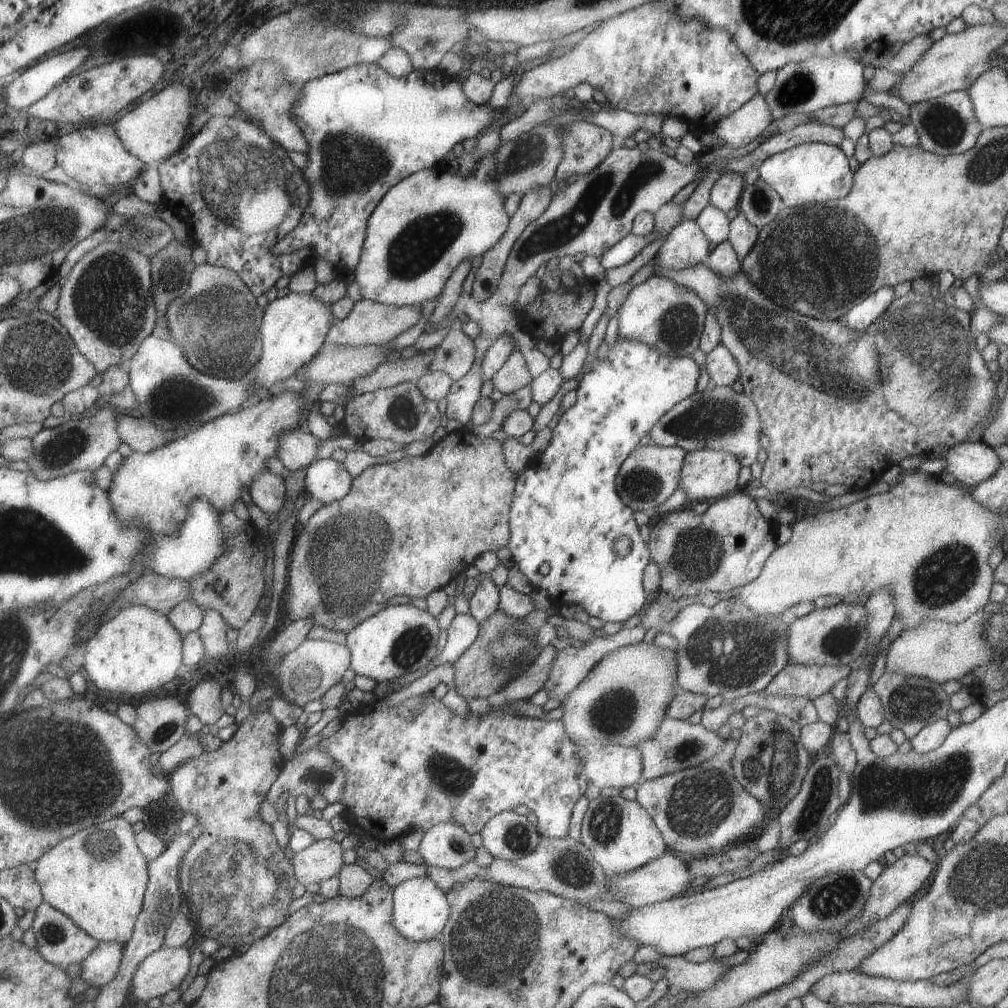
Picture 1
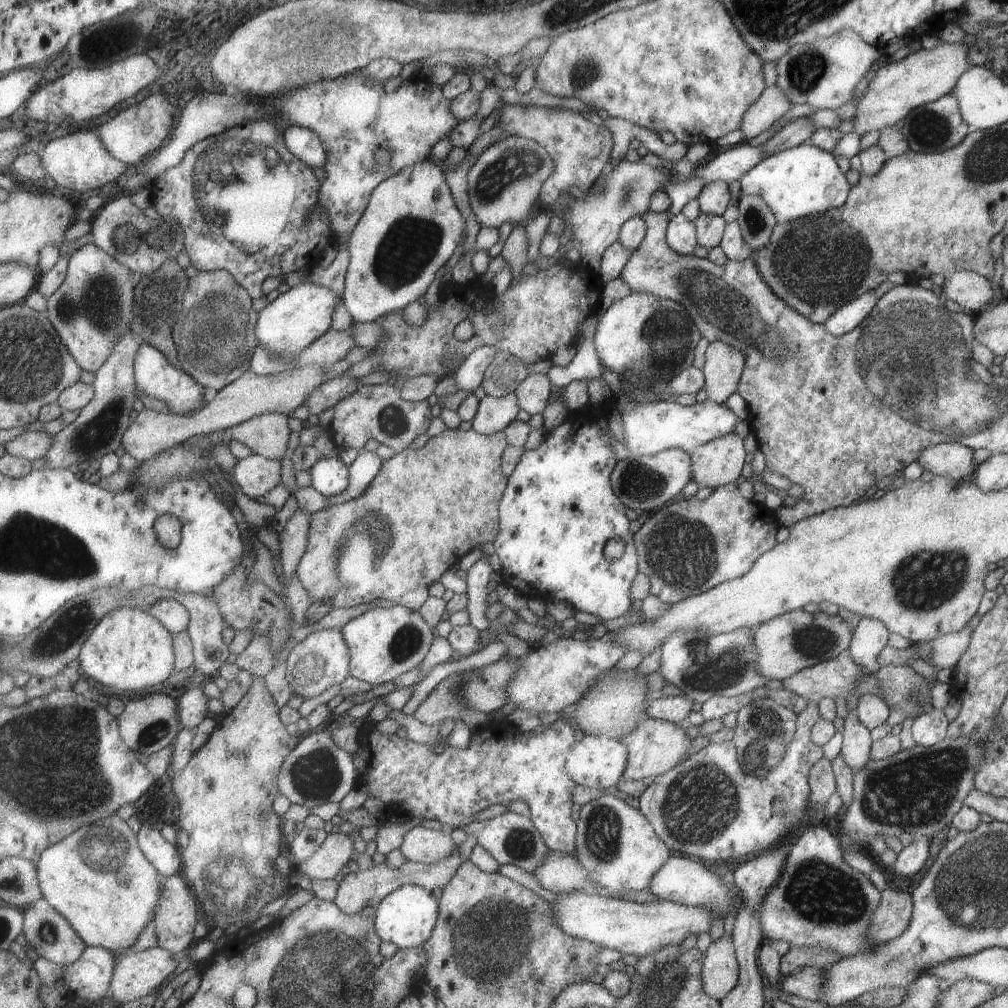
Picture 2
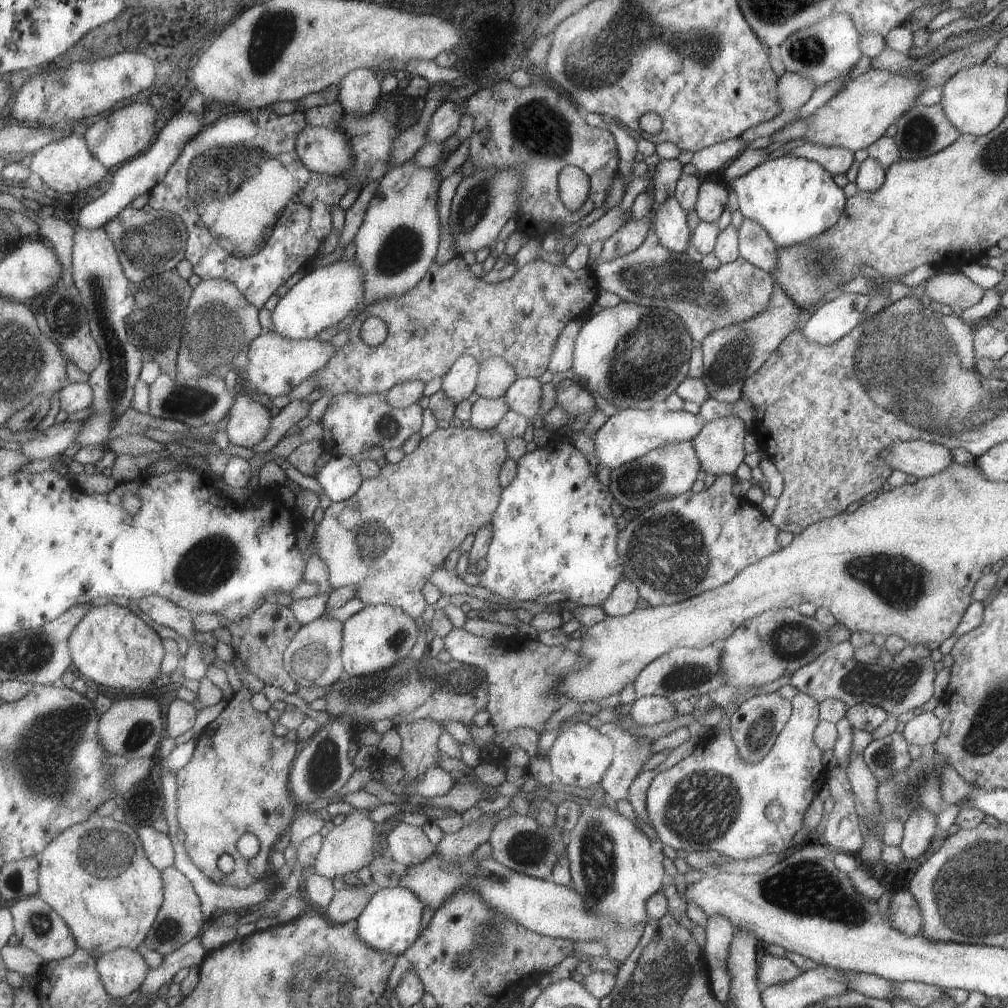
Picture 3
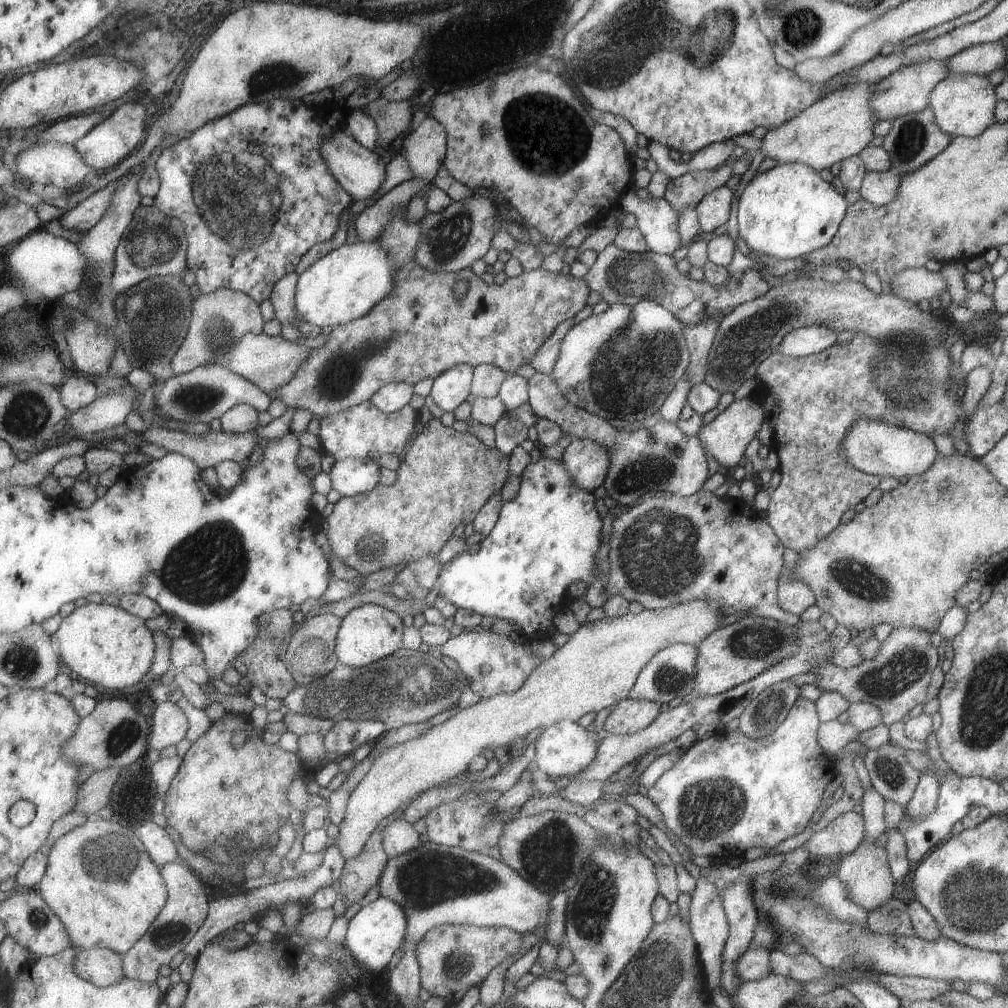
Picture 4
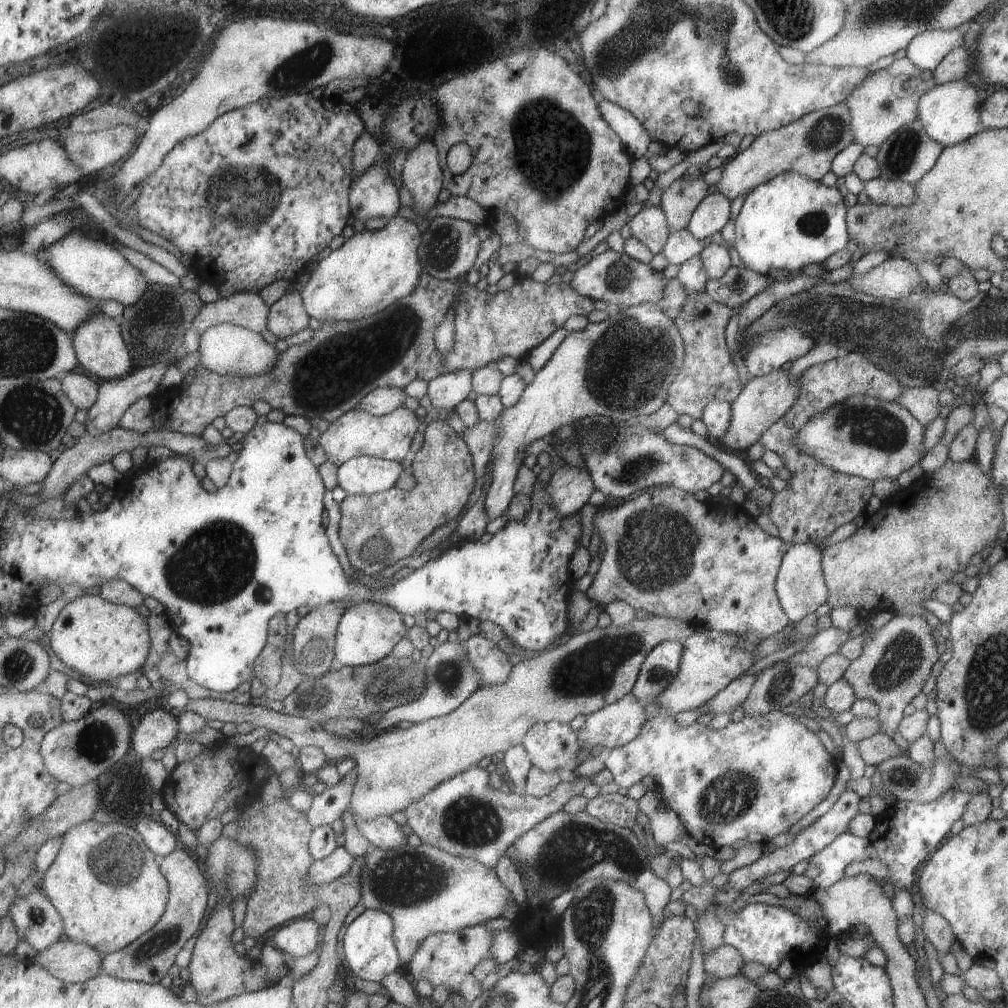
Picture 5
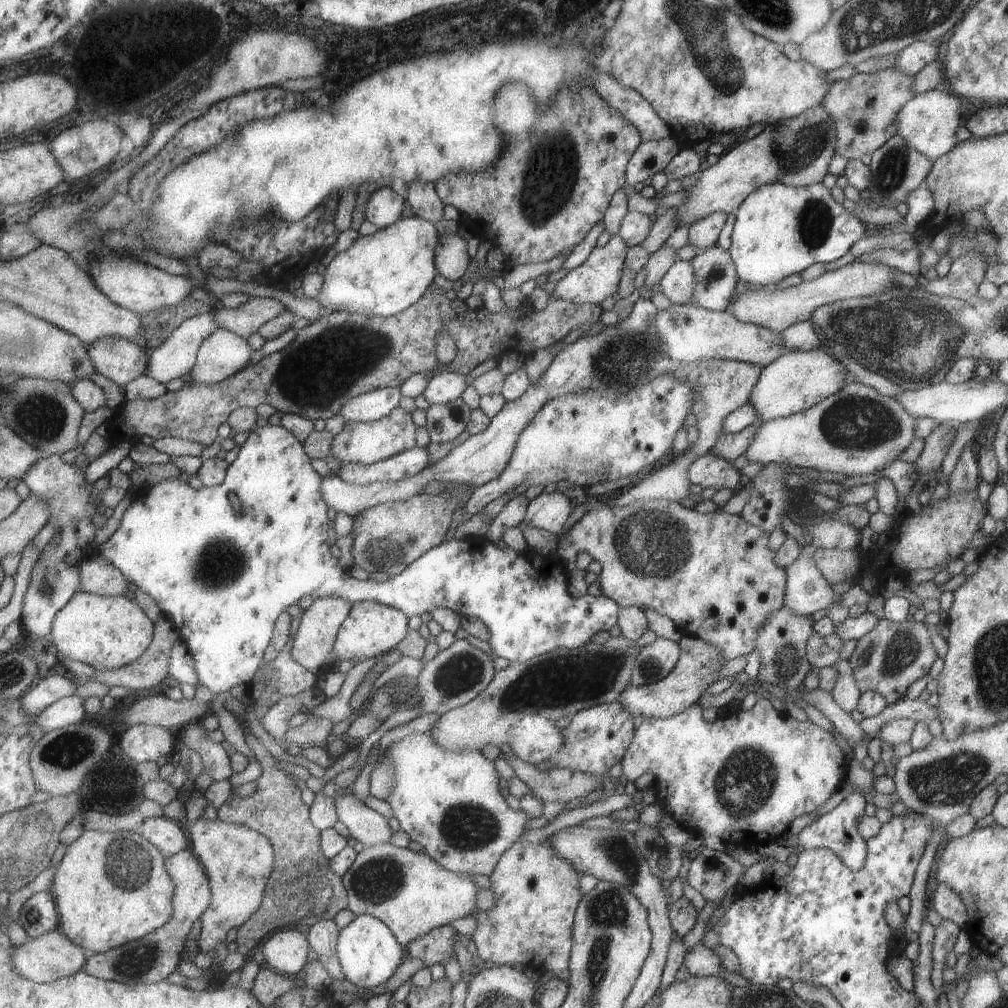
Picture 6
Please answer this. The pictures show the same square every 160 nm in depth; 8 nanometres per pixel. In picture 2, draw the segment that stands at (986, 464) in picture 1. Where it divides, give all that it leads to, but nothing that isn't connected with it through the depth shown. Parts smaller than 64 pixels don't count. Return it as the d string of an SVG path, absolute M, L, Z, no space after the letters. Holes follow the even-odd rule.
M937 443L928 446L922 450L917 462L922 470L954 481L971 479L976 469L972 449L960 443Z

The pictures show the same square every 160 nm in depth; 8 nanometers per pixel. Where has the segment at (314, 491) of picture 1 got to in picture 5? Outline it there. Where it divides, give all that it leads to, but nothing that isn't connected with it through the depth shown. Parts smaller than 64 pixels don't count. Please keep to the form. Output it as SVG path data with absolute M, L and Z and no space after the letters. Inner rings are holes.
M363 455L350 458L338 471L338 484L348 495L372 495L395 487L404 470L399 461Z

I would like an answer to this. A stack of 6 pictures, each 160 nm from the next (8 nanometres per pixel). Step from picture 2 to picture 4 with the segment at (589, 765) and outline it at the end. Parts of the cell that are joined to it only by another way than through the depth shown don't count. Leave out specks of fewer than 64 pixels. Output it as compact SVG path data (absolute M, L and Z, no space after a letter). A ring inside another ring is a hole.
M562 721L542 727L535 734L535 739L536 755L533 761L542 773L552 780L555 778L573 780L581 770L592 764L597 753L596 738L589 738L587 730L576 722Z

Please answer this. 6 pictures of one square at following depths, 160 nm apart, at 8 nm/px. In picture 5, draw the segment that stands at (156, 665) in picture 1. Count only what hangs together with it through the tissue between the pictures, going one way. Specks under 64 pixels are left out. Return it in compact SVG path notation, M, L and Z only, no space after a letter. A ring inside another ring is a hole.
M102 594L83 595L67 603L49 634L51 648L66 666L99 683L125 674L140 674L148 661L152 638L147 618L136 608L109 602Z

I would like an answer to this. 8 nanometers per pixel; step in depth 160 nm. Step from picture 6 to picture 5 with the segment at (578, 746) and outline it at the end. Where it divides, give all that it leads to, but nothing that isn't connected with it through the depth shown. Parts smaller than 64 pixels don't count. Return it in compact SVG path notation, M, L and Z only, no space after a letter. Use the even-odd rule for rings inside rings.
M629 692L623 698L604 706L603 709L588 714L583 726L576 732L580 748L584 744L589 745L591 748L599 744L603 746L605 754L605 750L620 747L632 741L638 735L641 725L646 721L643 705Z

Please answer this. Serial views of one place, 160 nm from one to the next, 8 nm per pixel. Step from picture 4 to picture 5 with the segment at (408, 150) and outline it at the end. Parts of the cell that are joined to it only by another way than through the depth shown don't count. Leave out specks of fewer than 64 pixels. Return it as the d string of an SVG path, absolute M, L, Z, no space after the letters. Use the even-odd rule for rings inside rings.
M434 139L419 142L404 158L401 176L411 192L416 220L440 201L440 192L444 189L444 170L440 160L440 150Z

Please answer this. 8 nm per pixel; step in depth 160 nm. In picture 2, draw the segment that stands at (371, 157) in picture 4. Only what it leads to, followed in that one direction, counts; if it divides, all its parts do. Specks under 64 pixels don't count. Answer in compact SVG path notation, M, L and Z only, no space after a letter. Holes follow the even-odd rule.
M291 125L285 132L285 142L289 150L308 166L325 168L329 154L317 132Z

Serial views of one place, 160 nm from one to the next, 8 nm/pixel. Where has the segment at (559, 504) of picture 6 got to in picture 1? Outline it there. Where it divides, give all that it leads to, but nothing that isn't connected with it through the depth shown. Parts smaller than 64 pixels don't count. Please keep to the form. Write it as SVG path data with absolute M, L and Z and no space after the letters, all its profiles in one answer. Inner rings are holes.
M717 386L704 389L702 392L694 392L683 400L674 404L661 418L651 427L648 432L655 445L660 447L676 446L682 448L685 452L699 449L713 449L732 454L736 457L740 466L749 466L755 461L757 450L762 445L759 436L762 435L761 417L758 415L755 403L745 394L735 393L730 386Z

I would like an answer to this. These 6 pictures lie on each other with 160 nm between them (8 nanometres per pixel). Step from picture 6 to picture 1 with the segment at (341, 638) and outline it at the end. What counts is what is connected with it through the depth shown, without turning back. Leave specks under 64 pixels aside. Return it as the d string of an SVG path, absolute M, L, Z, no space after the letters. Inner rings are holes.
M389 605L346 634L343 640L352 650L352 668L356 674L374 678L377 682L391 682L428 666L440 653L439 634L439 620L431 612L413 605Z

